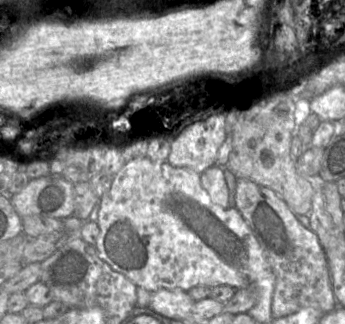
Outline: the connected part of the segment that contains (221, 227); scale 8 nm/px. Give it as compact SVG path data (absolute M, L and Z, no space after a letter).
M146 156L133 158L126 162L118 173L114 175L110 189L99 200L100 209L97 224L100 228L100 233L95 243L98 256L114 271L123 274L136 286L140 286L150 292L155 292L159 289L182 289L189 291L195 286L208 286L212 288L219 285L229 285L235 289L253 288L253 284L256 281L260 281L272 272L271 266L265 257L265 252L235 207L222 208L211 201L209 194L201 185L200 174L190 168L172 166L167 160L152 161Z

